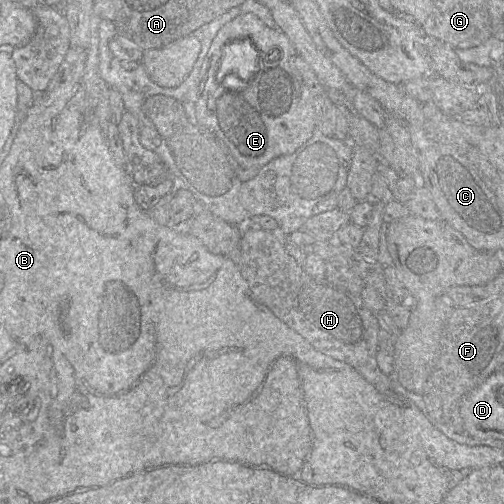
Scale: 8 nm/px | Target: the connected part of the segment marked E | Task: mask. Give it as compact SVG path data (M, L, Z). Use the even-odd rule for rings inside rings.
M252 13L240 14L235 17L233 20L229 21L225 25L223 25L220 30L217 32L216 36L212 40L212 49L208 54L208 68L206 71L206 75L204 78L204 85L202 91L198 97L198 100L195 104L195 111L198 120L205 125L210 131L212 131L219 139L221 139L224 144L228 147L231 155L236 159L240 166L244 167L257 167L261 168L271 160L283 156L294 153L300 146L302 146L305 142L307 142L313 135L316 130L316 111L314 107L314 98L312 98L312 91L309 89L307 84L304 82L300 72L295 67L295 57L297 55L293 45L291 44L289 38L286 34L284 34L279 29L271 29L269 28L260 18ZM246 39L252 39L254 44L260 53L260 70L253 81L252 84L245 87L245 82L239 82L237 85L234 84L234 79L229 85L226 82L226 74L221 75L218 80L218 72L220 68L220 59L224 54L224 47L226 45L232 44L235 41L241 41Z

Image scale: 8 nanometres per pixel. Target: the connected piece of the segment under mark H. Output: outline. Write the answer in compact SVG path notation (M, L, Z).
M255 226L244 227L240 240L239 268L255 299L267 306L276 317L301 335L314 349L350 365L381 393L394 393L391 390L391 381L394 377L382 373L376 361L378 325L375 315L364 305L360 295L353 295L326 278L309 275L286 251L287 235L289 234L283 234L279 227L274 230L264 230Z

